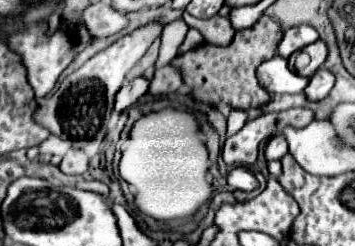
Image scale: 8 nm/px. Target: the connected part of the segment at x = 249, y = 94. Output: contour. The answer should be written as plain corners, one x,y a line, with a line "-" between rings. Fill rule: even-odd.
261,16
255,26
237,30
229,46
213,46
203,42
201,46
173,58
171,64
181,72
183,82
191,88
191,98
201,104
215,108
219,102
223,102
233,110
263,108
271,102
271,96
257,84
255,70
259,64
275,56
277,46
281,42
281,34
283,28
279,22
269,16

